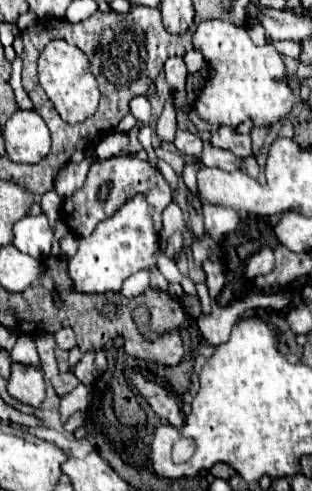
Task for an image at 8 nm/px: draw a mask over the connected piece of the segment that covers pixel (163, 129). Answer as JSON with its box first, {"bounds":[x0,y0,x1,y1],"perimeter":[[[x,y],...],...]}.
{"bounds":[156,97,178,141],"perimeter":[[[168,97],[166,105],[164,105],[164,111],[162,111],[162,115],[158,119],[158,125],[156,125],[156,133],[160,135],[162,141],[174,141],[174,135],[178,131],[176,113],[178,113],[178,109],[174,107],[174,101]]]}

